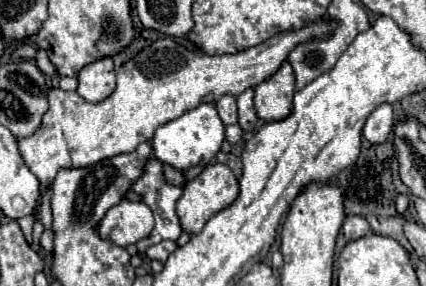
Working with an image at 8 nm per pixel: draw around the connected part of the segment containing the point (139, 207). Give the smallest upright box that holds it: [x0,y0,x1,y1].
[98,200,154,246]

